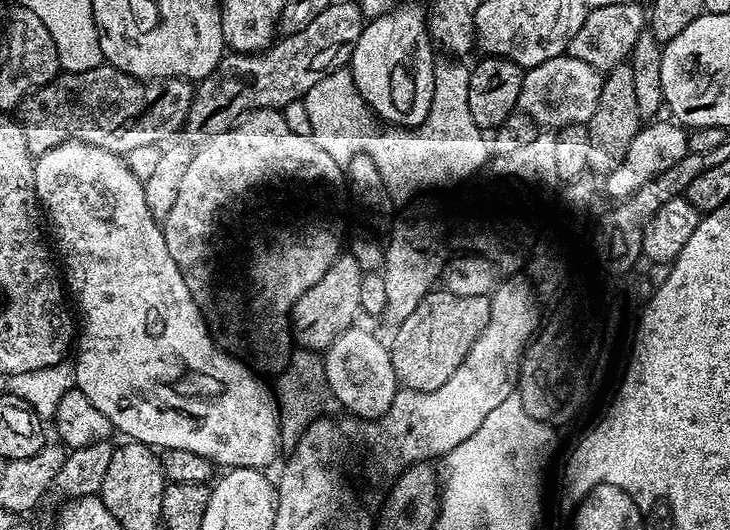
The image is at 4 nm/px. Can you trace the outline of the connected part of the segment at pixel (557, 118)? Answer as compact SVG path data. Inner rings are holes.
M562 55L549 58L524 73L517 109L531 117L541 129L559 130L568 124L587 125L600 101L605 77L582 58Z

